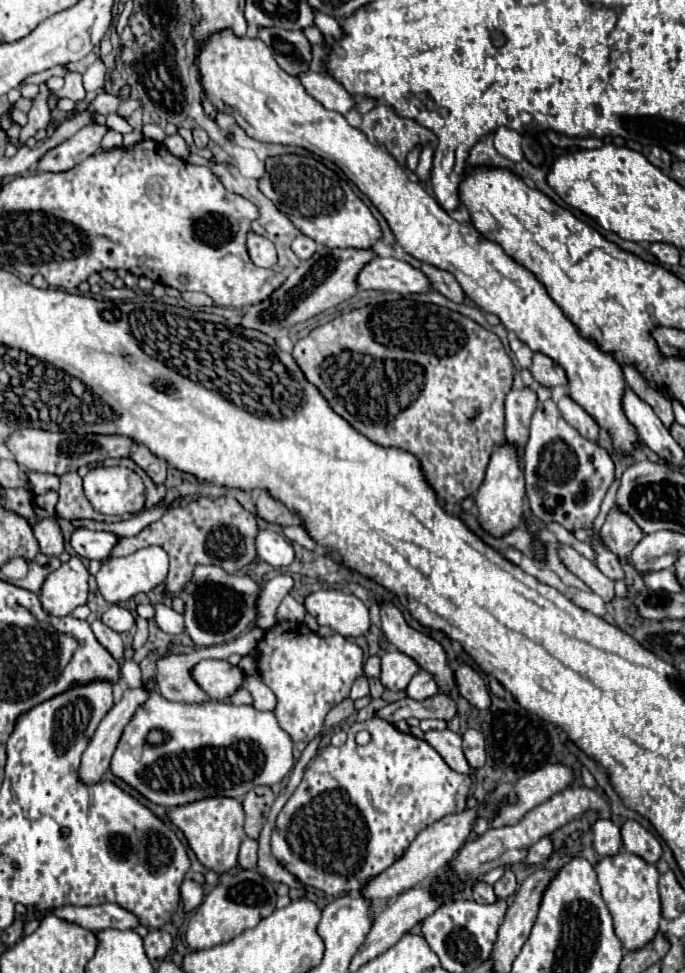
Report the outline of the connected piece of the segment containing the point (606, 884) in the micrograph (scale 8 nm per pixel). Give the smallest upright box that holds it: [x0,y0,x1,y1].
[596,850,662,950]

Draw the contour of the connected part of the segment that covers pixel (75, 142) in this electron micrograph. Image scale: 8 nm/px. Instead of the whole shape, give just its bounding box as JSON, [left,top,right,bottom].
[36,126,106,172]

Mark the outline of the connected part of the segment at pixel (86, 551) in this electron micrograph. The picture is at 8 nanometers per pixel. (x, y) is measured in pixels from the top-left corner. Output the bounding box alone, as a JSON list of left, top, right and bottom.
[70,528,118,560]

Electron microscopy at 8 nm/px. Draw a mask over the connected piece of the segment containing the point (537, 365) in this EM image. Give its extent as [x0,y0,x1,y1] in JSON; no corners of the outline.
[530,352,562,388]

